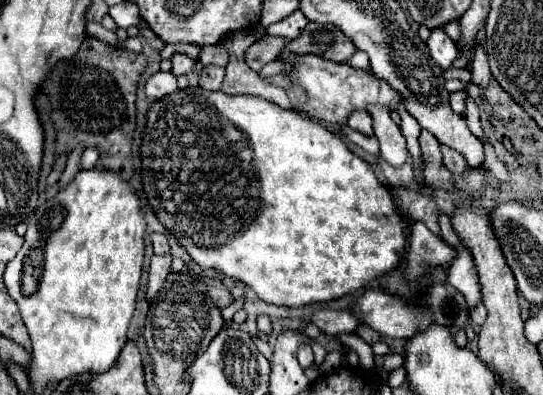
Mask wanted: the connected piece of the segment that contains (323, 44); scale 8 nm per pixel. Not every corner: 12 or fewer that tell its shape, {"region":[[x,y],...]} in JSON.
{"region":[[309,22],[283,48],[345,62],[355,46],[335,26]]}

